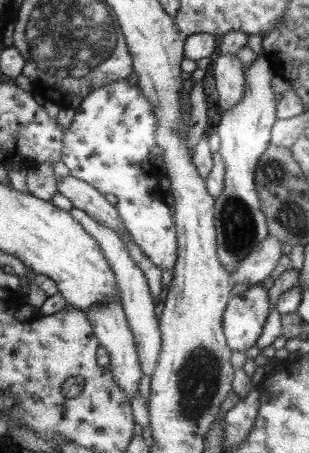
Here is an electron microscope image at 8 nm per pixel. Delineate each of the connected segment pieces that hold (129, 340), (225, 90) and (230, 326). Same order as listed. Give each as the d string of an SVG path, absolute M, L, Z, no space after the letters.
M114 299L112 303L96 305L96 307L92 307L88 311L87 317L94 330L94 335L98 338L98 343L109 354L109 371L112 373L116 384L132 402L134 395L139 391L138 385L143 377L143 372L141 371L139 356L136 352L136 340L134 339L134 334L130 331L130 325L128 325L126 315L124 315L121 301Z
M220 53L210 67L216 80L219 105L223 114L241 101L245 87L245 66L236 55Z
M261 285L230 298L223 315L223 330L229 349L244 353L256 346L272 310L268 290Z

